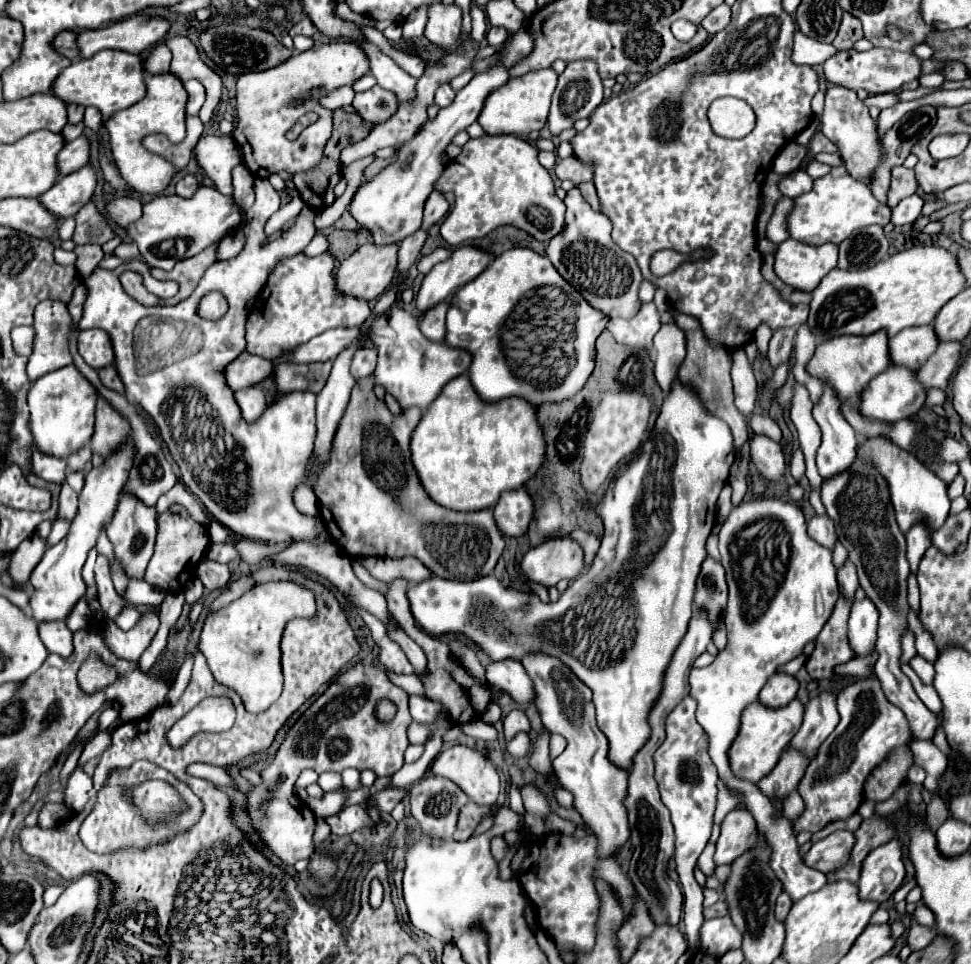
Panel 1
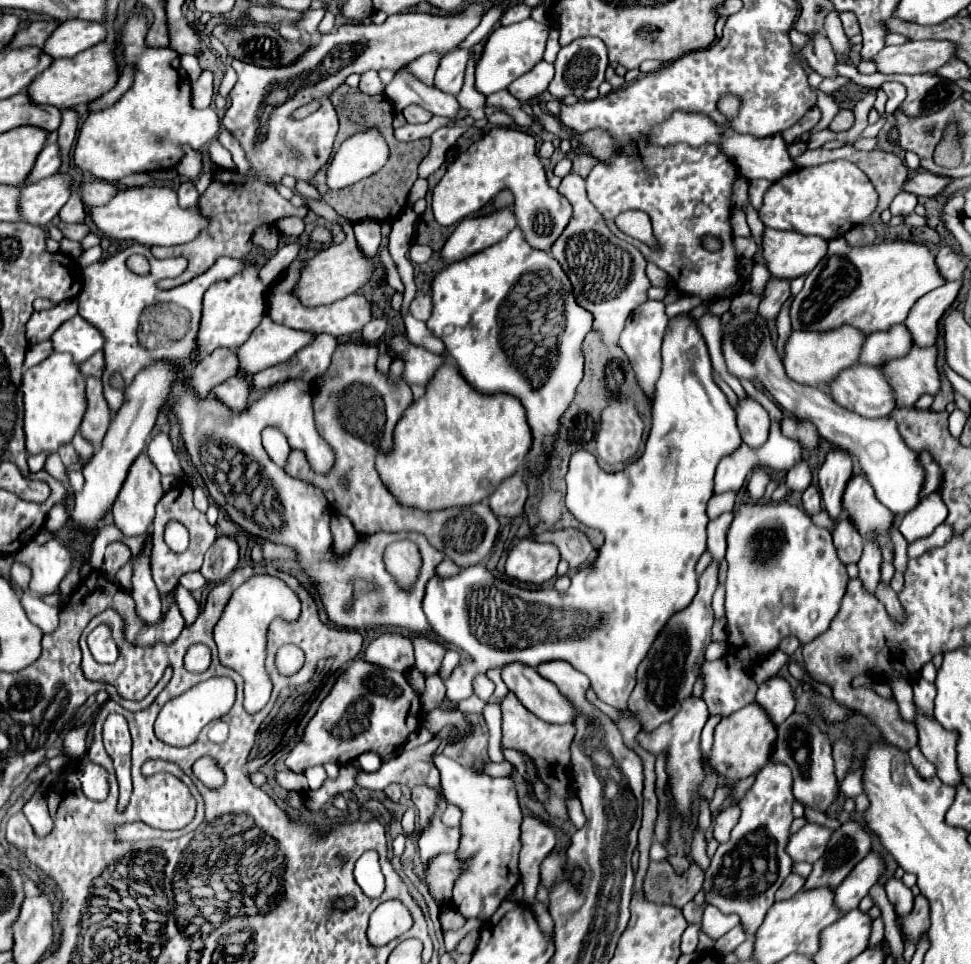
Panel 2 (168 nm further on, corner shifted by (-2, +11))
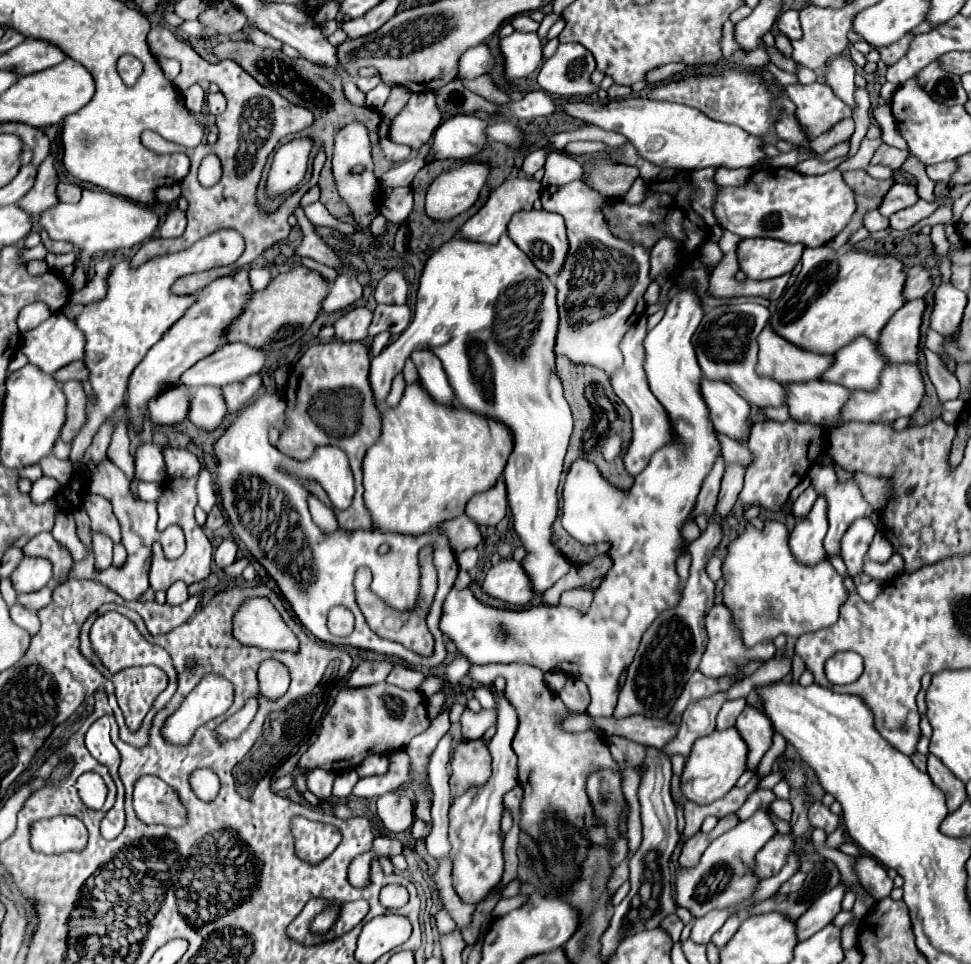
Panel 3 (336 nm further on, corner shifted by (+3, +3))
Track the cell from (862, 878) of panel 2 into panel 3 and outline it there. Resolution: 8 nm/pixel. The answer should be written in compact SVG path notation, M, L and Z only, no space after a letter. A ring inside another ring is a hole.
M838 884L836 888L828 890L824 896L820 896L820 900L816 900L816 904L812 904L812 908L808 908L808 912L804 916L800 916L798 924L798 940L806 940L810 936L814 936L816 932L820 932L822 928L826 928L828 924L832 924L832 920L838 916L838 912L842 910L842 898L846 894L846 886Z

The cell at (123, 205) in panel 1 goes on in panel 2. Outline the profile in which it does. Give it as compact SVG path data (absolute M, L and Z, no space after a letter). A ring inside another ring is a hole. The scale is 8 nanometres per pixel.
M95 180L95 182L83 182L81 184L81 194L83 202L89 206L103 206L113 198L113 192L117 192L117 186L111 182Z

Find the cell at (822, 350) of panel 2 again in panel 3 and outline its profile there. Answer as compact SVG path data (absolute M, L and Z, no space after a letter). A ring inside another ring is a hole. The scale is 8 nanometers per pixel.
M770 326L764 328L764 332L760 334L760 358L758 358L758 374L772 378L780 384L794 384L794 382L810 382L810 380L818 380L822 378L822 374L834 364L834 358L830 354L816 354L816 352L808 352L804 348L798 348L796 344L784 340L782 336L778 336L776 332L772 332Z

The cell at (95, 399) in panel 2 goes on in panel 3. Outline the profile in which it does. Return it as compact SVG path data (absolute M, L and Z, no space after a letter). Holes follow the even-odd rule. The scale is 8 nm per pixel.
M64 382L62 388L68 398L68 420L60 432L60 438L70 444L78 436L82 426L86 424L86 402L88 400L86 400L86 394L80 382Z

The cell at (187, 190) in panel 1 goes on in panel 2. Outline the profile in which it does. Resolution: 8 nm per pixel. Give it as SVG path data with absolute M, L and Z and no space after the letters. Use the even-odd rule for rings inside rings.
M183 182L177 190L177 198L179 198L179 204L181 208L193 208L197 204L197 190L195 190L195 184L193 182Z

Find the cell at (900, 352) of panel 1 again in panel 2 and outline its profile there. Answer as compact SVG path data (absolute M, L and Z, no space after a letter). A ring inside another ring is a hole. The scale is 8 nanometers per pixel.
M895 324L887 332L871 332L861 348L859 364L881 366L889 360L905 356L911 346L911 336L903 324Z

